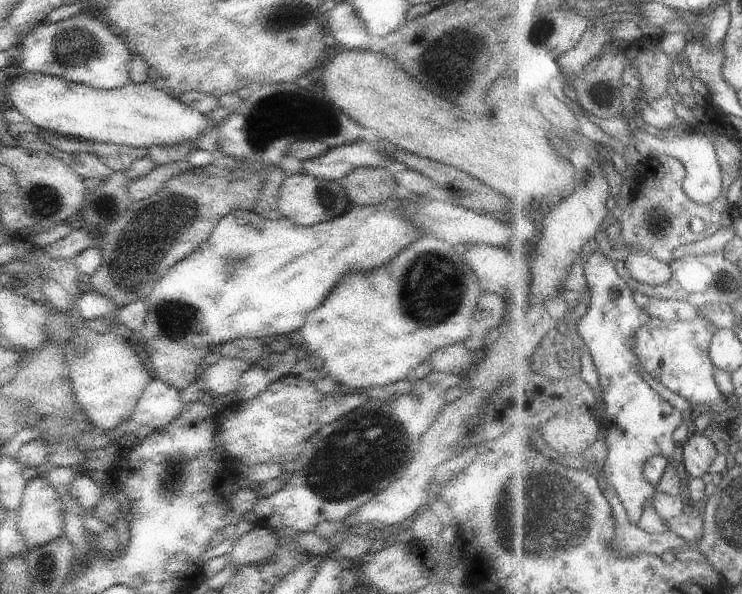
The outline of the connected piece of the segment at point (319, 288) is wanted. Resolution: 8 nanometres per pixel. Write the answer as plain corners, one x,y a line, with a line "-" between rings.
396,195
390,196
388,200
384,200
382,204
376,206
354,206
354,208
348,208
344,214
333,218
332,220
321,222
312,226
302,226
294,224
292,220
281,217
277,220
267,220
263,215
259,215
254,211
244,211
241,209
230,212
227,216
224,216
218,225
213,229
212,235
204,242
195,252
192,252
188,257
185,257
179,264
176,264
169,272
161,278
156,284
154,291
148,296
147,308
148,317
145,323
143,332
137,339
141,342
139,350
148,352
148,360
151,360
149,369
151,376
158,377
162,381
165,381
169,386
176,388
178,391
182,391
190,384
200,381
202,376
202,370
207,366
209,360
214,359
213,349
216,351
221,349
222,344
230,343
235,339
258,339
264,338
264,336
278,336
278,334
290,334
294,331
300,332
302,326
304,326
306,316
320,308
320,304
324,302
324,298
328,298
332,294
332,290
336,288
336,284
348,275
350,271
370,272
372,268
378,268
378,266
384,266
388,264
392,258
396,258
400,251
404,248
408,248
410,244
414,244
416,240
420,240
424,235
421,228
418,228
407,214
403,212
403,209
407,205

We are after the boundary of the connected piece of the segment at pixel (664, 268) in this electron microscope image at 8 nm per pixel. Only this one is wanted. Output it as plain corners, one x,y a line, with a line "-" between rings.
636,251
625,263
630,275
649,285
666,284
674,276
671,262
656,258
648,252

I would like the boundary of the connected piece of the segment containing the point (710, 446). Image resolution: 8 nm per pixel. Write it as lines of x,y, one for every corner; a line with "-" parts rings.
708,432
694,433
684,444
685,468
691,479
702,477
718,456
719,443

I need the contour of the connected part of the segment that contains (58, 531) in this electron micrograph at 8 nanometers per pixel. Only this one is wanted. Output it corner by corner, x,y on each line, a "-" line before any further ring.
41,472
25,487
19,511
19,530
29,550
44,547
65,534
63,503

